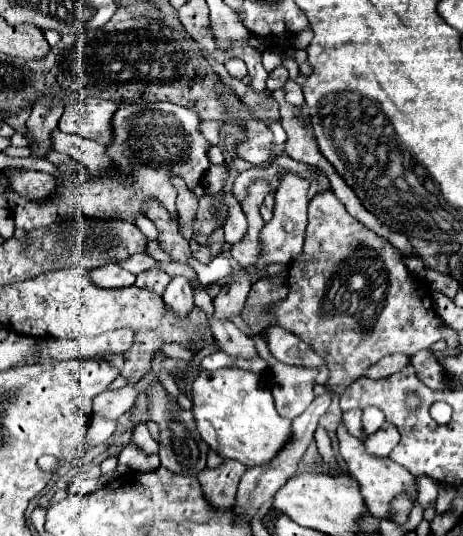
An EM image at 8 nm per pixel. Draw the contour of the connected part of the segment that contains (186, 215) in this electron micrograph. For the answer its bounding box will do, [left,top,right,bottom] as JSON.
[171,176,197,238]

